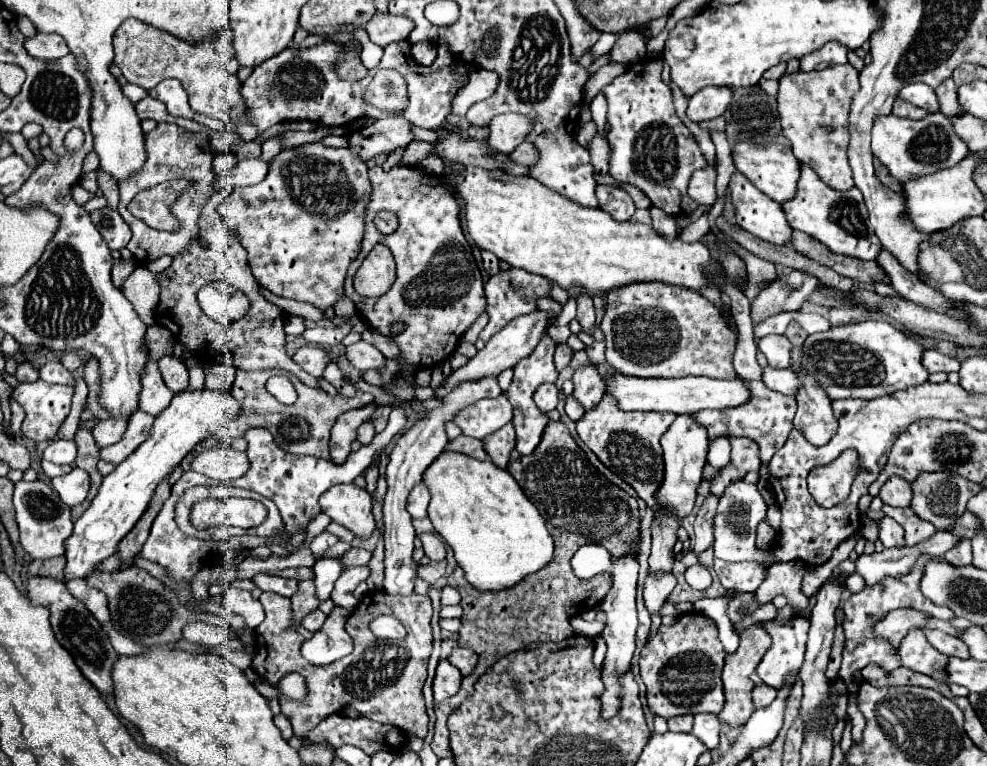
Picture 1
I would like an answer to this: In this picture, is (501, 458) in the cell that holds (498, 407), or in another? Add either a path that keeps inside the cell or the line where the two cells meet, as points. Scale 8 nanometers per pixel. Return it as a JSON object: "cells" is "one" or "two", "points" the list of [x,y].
{"cells":"two","points":[[483,441],[489,434],[494,434],[499,428],[512,422]]}

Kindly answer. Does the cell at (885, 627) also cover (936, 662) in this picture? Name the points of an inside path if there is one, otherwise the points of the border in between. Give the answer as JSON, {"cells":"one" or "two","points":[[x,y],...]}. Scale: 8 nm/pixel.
{"cells":"two","points":[[897,649],[900,646],[900,643],[907,637],[907,634],[909,634],[911,630],[919,629],[923,631]]}

